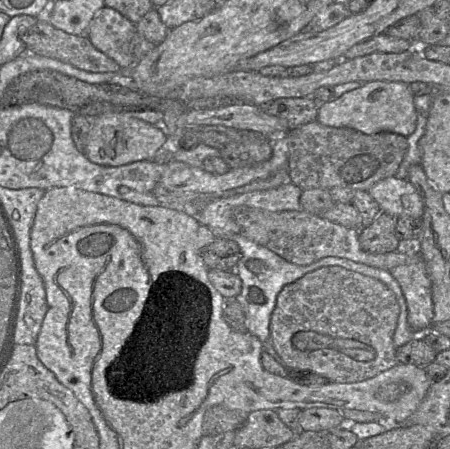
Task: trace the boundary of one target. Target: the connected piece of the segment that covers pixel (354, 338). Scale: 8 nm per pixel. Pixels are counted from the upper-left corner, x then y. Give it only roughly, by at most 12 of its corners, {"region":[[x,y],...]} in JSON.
{"region":[[321,267],[280,291],[287,370],[360,382],[398,363],[385,283]]}

